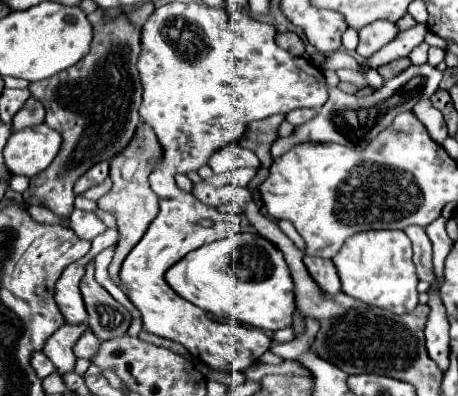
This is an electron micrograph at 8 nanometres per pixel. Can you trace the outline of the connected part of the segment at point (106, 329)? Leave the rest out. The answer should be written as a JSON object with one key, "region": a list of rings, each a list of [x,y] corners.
{"region":[[[94,261],[86,265],[80,291],[90,317],[88,325],[98,339],[112,339],[128,331],[132,315],[94,279]]]}

